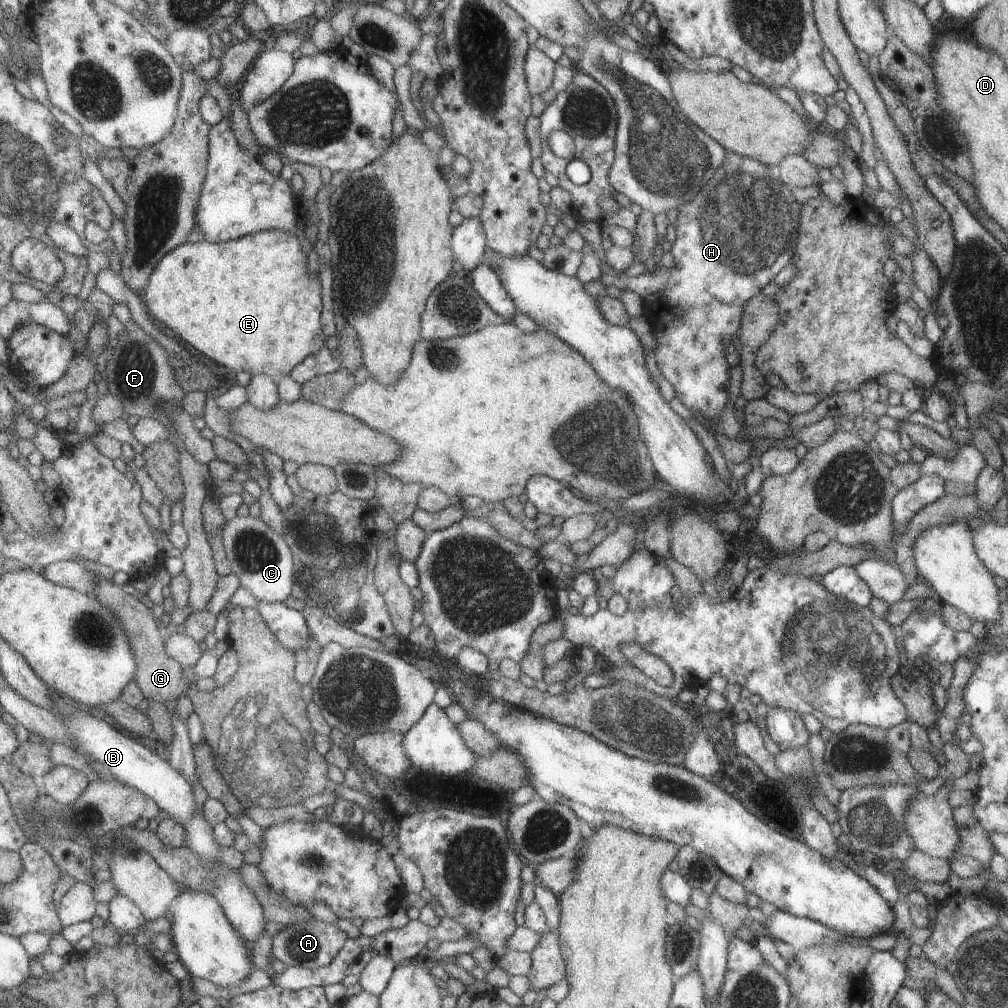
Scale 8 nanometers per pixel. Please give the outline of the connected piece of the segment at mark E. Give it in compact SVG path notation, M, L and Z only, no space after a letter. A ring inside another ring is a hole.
M279 230L260 231L225 242L190 242L160 258L140 293L147 314L171 331L183 346L196 350L231 372L263 374L276 380L323 347L321 288L307 274L307 255L296 236Z

